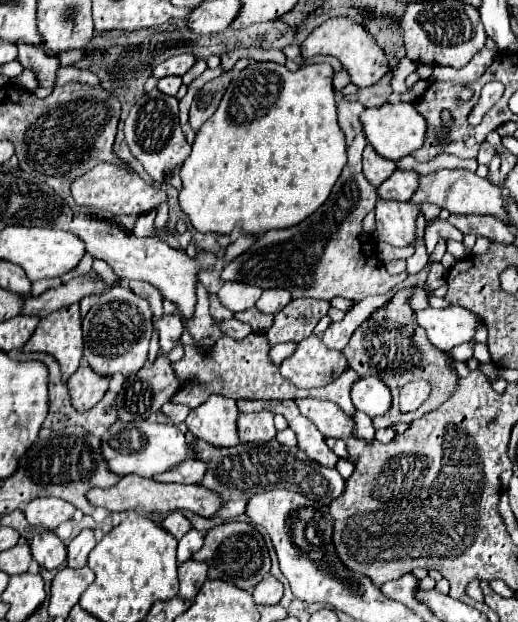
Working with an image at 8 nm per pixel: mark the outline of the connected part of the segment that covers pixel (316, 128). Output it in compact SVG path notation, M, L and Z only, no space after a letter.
M251 61L237 79L233 79L219 103L219 109L201 125L201 129L197 131L195 143L193 143L193 151L187 157L187 161L181 167L181 179L183 179L183 189L179 191L179 205L181 209L187 213L187 217L191 219L193 227L201 233L225 233L229 235L233 229L243 229L247 233L253 235L261 235L267 233L271 229L285 229L291 225L301 223L303 219L307 219L311 213L315 213L331 195L333 185L337 183L343 167L345 167L345 135L337 123L337 105L335 105L335 89L333 89L333 67L327 63L319 63L319 65L305 65L297 71L289 71L285 65L277 65L273 61Z

